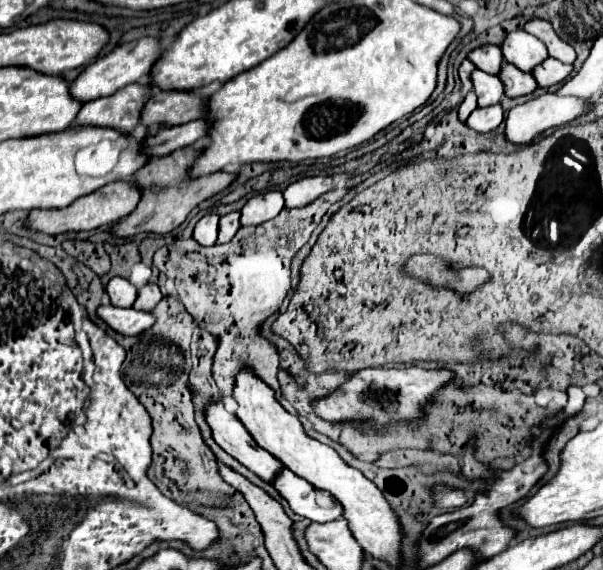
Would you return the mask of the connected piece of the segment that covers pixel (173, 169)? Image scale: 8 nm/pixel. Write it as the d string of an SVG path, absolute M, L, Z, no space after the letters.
M188 146L188 148L176 150L176 152L168 154L168 156L152 158L152 162L146 164L134 176L134 180L142 188L142 200L140 200L140 204L136 206L136 210L130 216L122 218L112 228L112 232L116 236L122 236L122 238L134 236L138 232L168 234L168 232L172 232L174 228L178 228L186 220L186 216L192 212L192 208L196 208L200 202L208 200L210 196L226 190L236 180L234 172L220 170L220 172L214 172L214 174L208 174L208 176L200 176L200 178L192 178L190 176L190 168L192 168L194 160L200 158L200 152L202 152L202 148Z

